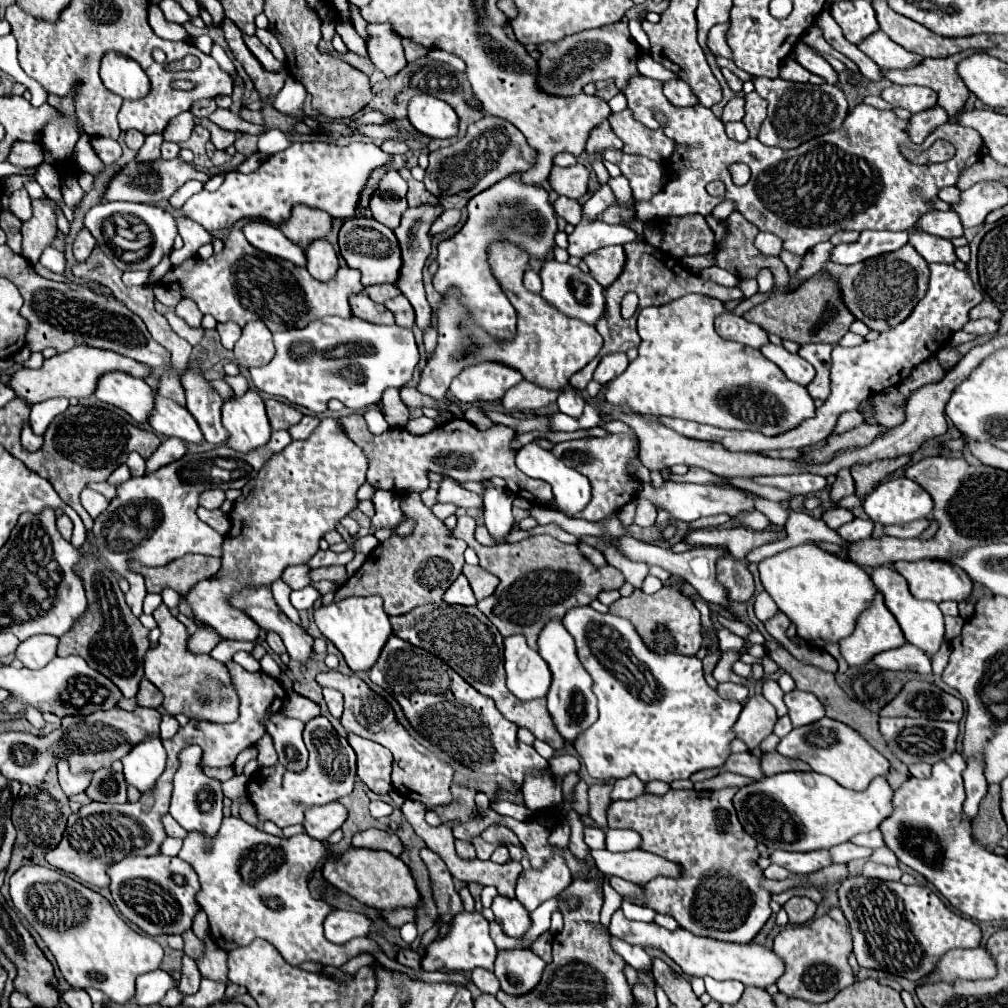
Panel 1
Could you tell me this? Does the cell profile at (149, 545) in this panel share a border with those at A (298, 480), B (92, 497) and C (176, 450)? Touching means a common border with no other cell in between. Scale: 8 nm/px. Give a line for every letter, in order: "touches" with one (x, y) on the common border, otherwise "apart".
A: touches (264, 464)
B: touches (103, 511)
C: touches (167, 463)

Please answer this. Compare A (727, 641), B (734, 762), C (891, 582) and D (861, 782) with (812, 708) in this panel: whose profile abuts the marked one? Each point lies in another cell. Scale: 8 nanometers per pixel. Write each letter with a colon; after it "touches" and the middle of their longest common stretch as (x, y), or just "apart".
A: apart
B: apart
C: apart
D: touches (809, 723)

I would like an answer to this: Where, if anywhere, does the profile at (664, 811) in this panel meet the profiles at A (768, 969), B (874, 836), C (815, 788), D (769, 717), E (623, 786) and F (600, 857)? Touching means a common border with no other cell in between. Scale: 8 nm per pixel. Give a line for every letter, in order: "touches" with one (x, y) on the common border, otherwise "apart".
A: touches (712, 938)
B: apart
C: touches (738, 818)
D: apart
E: touches (629, 799)
F: touches (664, 859)

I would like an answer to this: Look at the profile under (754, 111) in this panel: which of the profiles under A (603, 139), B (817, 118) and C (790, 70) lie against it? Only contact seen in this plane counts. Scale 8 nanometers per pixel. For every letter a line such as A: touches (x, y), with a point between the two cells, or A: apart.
A: apart
B: touches (767, 110)
C: apart

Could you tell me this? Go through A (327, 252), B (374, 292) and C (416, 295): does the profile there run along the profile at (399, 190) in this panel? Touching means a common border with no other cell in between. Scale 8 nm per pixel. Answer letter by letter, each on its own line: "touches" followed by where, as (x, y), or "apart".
A: apart
B: apart
C: touches (400, 218)

